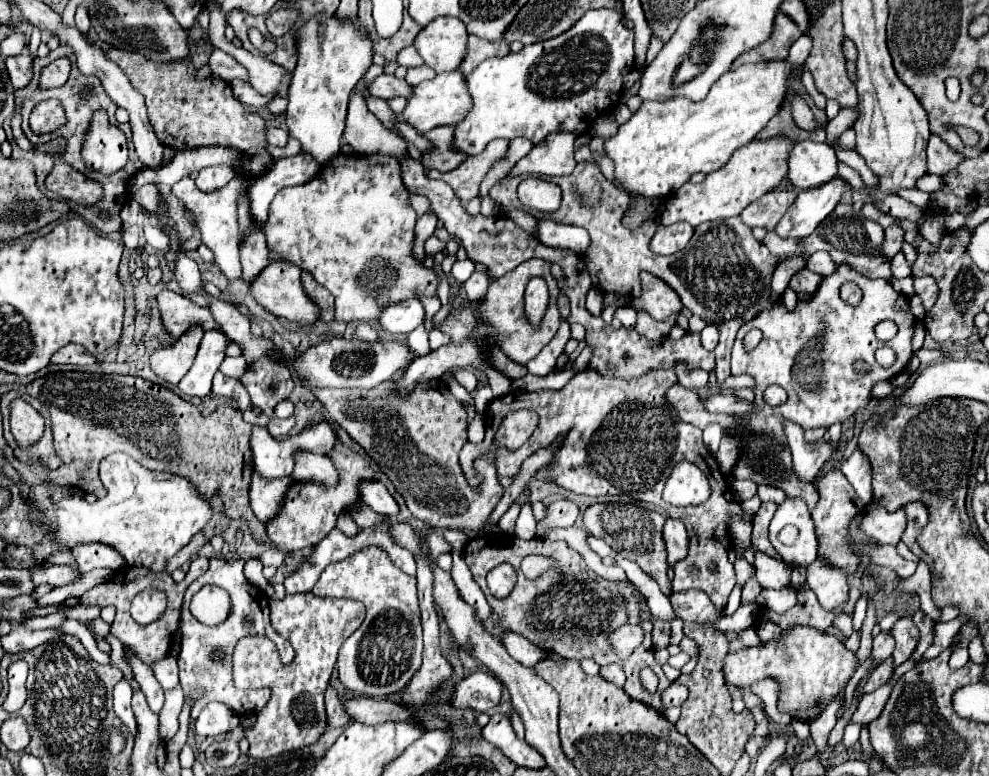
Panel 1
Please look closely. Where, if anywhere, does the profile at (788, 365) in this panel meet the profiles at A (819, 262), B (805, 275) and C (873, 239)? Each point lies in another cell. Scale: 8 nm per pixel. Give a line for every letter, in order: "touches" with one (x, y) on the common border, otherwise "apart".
A: touches (832, 273)
B: touches (814, 292)
C: touches (862, 273)

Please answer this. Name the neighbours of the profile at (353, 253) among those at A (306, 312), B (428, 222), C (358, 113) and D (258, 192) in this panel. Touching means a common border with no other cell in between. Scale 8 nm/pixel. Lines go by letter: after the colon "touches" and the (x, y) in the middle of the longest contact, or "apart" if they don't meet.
A: touches (294, 264)
B: touches (413, 242)
C: touches (377, 153)
D: touches (284, 187)

